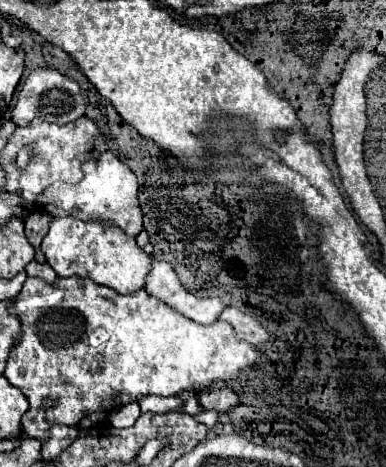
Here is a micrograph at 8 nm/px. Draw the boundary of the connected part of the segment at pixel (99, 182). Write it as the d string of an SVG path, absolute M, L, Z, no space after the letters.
M102 152L100 158L92 158L82 164L82 180L78 184L54 182L42 194L38 194L36 202L50 216L76 216L82 220L104 218L106 222L122 228L128 236L136 236L142 230L142 212L138 202L138 182L134 172L122 164L112 152Z

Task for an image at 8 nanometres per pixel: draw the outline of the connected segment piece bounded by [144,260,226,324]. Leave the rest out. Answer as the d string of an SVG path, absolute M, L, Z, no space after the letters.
M152 260L150 274L146 276L144 290L184 314L186 318L198 322L198 324L212 324L218 320L226 304L218 296L198 296L194 292L188 292L176 272L170 264L162 260Z

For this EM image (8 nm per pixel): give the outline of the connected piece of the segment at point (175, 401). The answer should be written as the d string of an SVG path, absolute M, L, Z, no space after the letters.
M148 394L146 398L138 400L142 412L152 412L152 414L166 414L172 410L182 410L184 400L180 396L154 396Z

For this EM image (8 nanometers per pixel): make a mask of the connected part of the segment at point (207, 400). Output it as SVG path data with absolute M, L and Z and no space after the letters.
M216 382L210 390L204 390L200 392L200 404L206 408L206 410L218 410L218 412L228 412L230 408L238 406L238 396L236 392L226 386L224 382Z

